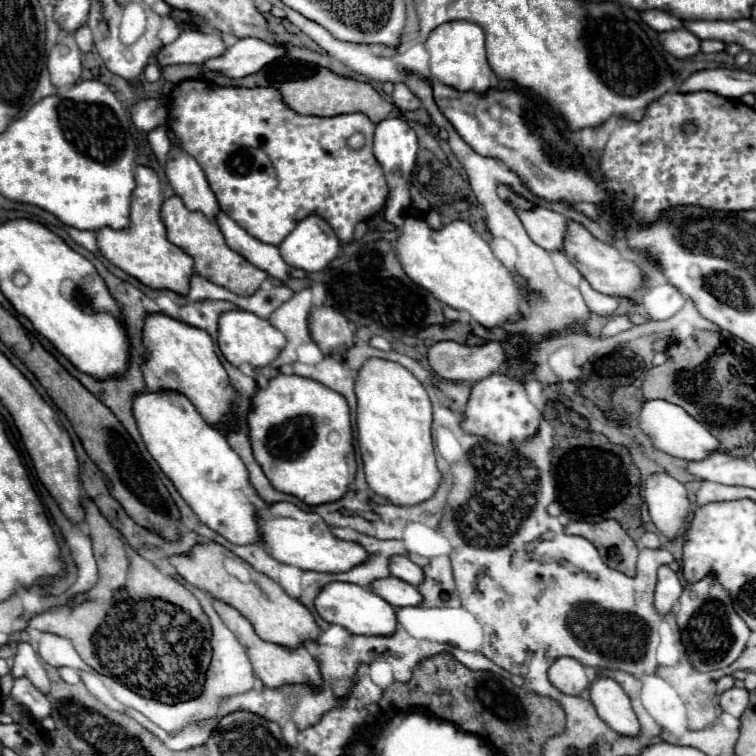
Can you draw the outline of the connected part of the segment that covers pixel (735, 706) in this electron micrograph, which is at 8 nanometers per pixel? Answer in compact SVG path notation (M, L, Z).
M733 687L733 689L725 691L723 695L719 695L719 707L723 711L735 715L735 717L739 717L745 711L747 703L749 703L749 691L747 689Z

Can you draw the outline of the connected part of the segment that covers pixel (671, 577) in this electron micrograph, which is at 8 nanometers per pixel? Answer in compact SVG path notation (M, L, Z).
M663 565L659 567L657 575L657 589L655 589L655 607L659 613L667 613L677 605L677 599L681 597L681 583L677 573L669 567Z

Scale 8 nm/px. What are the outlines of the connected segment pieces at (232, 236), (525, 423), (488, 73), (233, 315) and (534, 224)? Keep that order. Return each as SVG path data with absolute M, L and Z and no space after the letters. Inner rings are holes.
M219 211L215 215L215 223L221 229L227 245L245 259L249 259L249 263L261 267L261 271L265 271L269 277L277 281L287 281L291 277L291 267L283 261L277 247L261 243L255 237L251 237L225 211Z
M493 373L489 379L473 385L471 399L465 409L463 429L467 433L489 439L491 443L511 443L513 439L529 439L541 423L541 411L529 401L523 385L505 373Z
M469 21L443 23L429 33L425 49L429 53L431 77L439 79L441 83L457 87L459 91L477 91L477 93L485 93L491 87L493 71L485 57L485 33L479 25Z
M227 311L225 315L221 315L221 323L219 323L219 349L225 355L225 359L239 367L243 363L251 365L251 367L267 367L271 365L279 353L285 347L285 335L275 329L267 319L261 319L249 311Z
M511 193L511 203L521 215L521 221L529 237L547 251L561 251L563 239L567 233L567 219L561 213L555 213L545 207L537 207L527 199L521 199Z

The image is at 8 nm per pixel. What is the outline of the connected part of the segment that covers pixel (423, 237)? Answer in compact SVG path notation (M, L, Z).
M409 217L409 227L401 231L395 247L401 265L413 283L427 289L441 303L471 313L471 317L487 329L517 323L523 317L521 301L533 295L529 287L521 285L519 275L509 271L493 255L489 243L465 221L455 221L441 231L433 231L425 219Z

